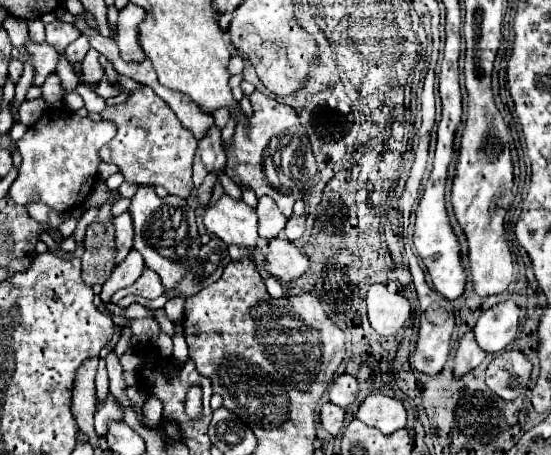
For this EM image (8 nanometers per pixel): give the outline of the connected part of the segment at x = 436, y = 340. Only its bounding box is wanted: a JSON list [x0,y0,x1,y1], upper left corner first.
[403,214,455,376]

